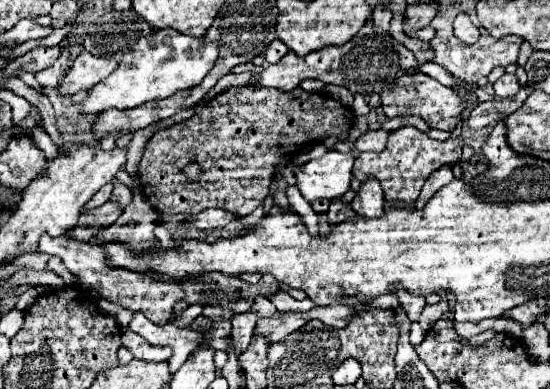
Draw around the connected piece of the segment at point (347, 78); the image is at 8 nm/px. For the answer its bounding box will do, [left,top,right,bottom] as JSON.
[251,20,403,94]

